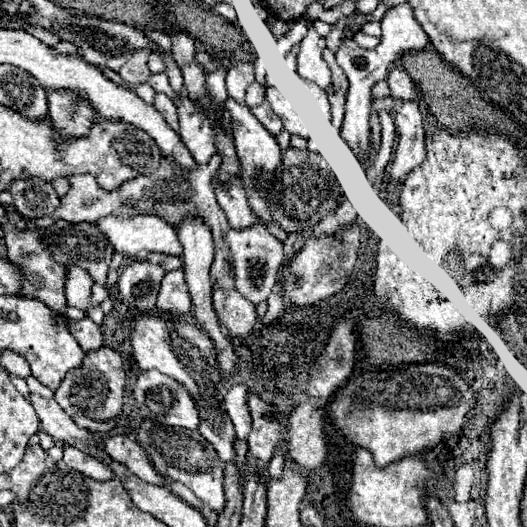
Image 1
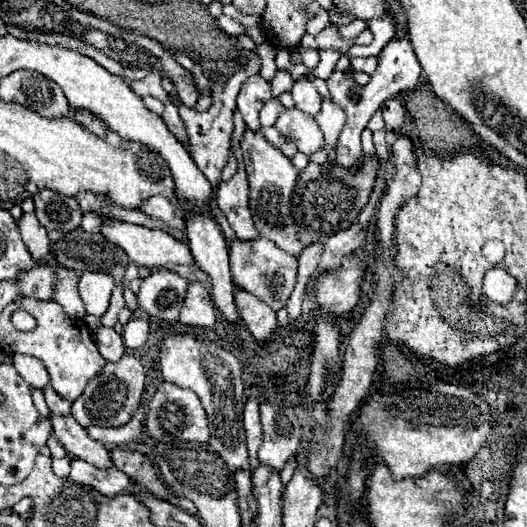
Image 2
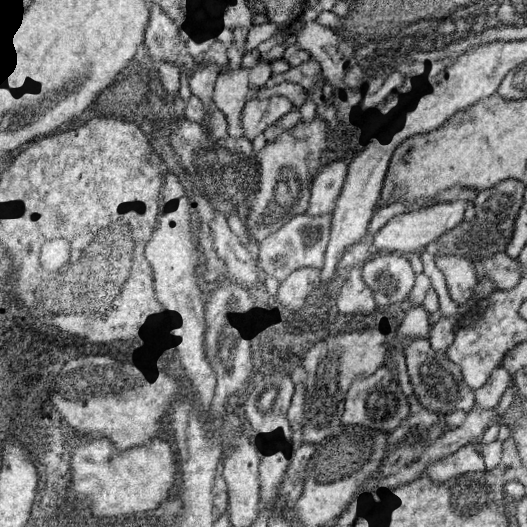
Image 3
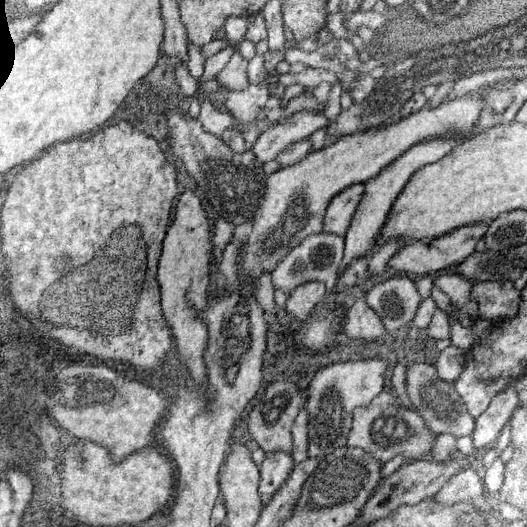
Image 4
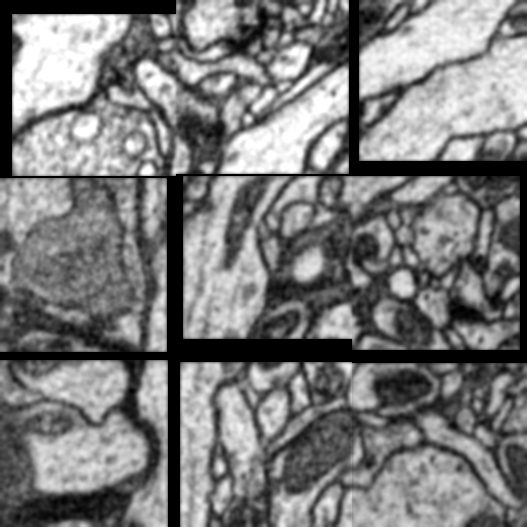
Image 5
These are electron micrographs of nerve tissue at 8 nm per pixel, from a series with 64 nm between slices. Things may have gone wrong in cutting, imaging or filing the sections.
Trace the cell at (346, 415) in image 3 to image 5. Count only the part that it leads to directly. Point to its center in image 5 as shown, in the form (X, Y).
(384, 382)

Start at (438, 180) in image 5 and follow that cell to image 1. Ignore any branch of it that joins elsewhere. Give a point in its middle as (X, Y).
(134, 236)

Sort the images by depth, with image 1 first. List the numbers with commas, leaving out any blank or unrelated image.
1, 2, 3, 4, 5

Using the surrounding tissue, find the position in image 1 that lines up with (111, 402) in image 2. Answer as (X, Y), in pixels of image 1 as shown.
(94, 391)

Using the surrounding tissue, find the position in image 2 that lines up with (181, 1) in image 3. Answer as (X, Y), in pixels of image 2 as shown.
(384, 27)

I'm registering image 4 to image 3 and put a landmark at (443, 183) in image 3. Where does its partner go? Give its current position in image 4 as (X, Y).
(455, 209)

